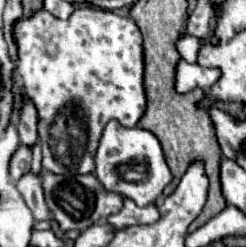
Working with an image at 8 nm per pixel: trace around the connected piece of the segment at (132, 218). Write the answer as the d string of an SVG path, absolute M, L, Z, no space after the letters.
M125 199L123 209L107 217L107 221L115 229L123 229L123 227L129 227L129 225L151 225L157 219L159 219L159 211L157 211L155 205L137 207L131 199Z

